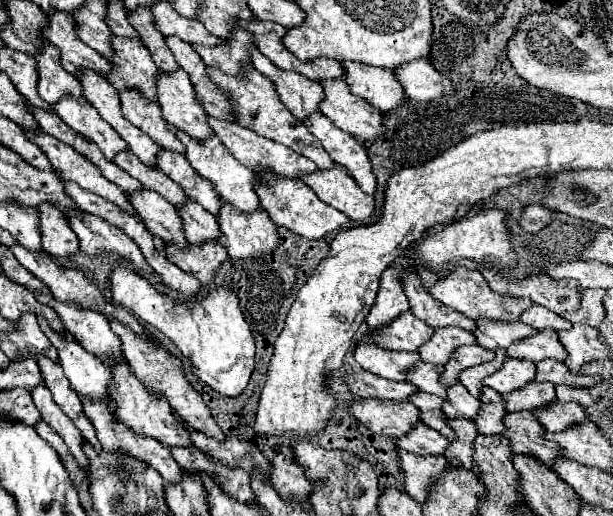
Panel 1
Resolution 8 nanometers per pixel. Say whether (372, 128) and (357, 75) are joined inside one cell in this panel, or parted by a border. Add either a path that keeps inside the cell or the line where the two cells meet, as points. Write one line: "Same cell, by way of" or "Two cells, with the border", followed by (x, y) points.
Two cells, with the border (344, 79), (355, 96), (363, 98), (363, 100), (369, 102), (371, 106), (379, 109), (382, 113)

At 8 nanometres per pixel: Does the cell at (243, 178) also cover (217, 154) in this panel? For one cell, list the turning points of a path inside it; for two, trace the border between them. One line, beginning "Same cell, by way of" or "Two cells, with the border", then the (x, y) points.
Same cell, by way of (227, 168)

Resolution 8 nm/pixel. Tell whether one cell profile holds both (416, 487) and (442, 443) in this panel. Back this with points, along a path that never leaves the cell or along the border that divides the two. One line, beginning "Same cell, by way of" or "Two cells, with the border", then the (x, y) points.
Two cells, with the border (400, 449), (406, 450), (411, 454), (416, 454), (417, 456), (444, 456)

